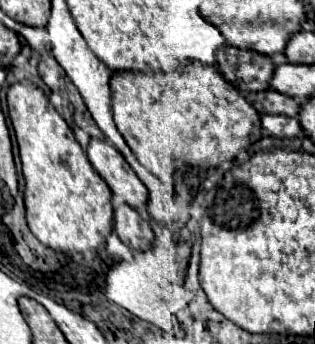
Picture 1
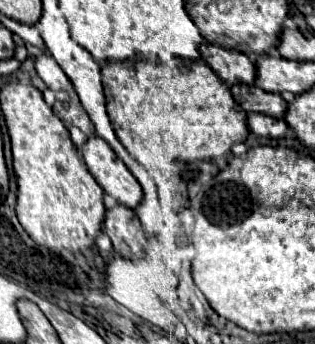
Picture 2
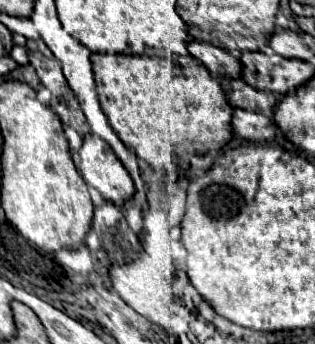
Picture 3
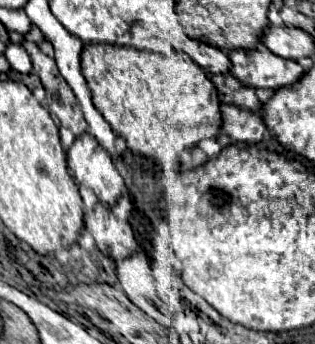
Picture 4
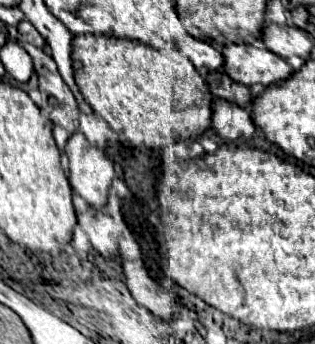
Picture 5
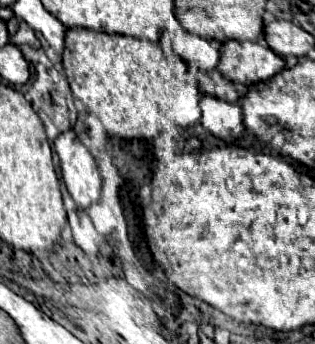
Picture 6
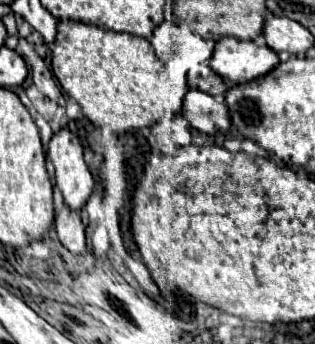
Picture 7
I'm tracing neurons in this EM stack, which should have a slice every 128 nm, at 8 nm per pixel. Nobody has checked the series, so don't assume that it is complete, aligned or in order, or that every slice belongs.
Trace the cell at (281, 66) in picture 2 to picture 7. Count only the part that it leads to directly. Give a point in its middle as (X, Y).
(237, 61)

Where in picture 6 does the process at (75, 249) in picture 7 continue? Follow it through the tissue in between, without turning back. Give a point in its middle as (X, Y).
(83, 229)

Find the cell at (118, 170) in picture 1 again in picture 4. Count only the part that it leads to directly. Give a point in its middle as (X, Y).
(93, 166)

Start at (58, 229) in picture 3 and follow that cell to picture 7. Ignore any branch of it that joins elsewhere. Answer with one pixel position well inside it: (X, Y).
(8, 189)

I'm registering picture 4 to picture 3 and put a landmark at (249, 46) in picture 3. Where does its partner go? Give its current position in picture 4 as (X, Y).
(249, 46)

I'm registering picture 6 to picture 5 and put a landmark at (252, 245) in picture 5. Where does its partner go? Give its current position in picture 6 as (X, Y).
(252, 245)

